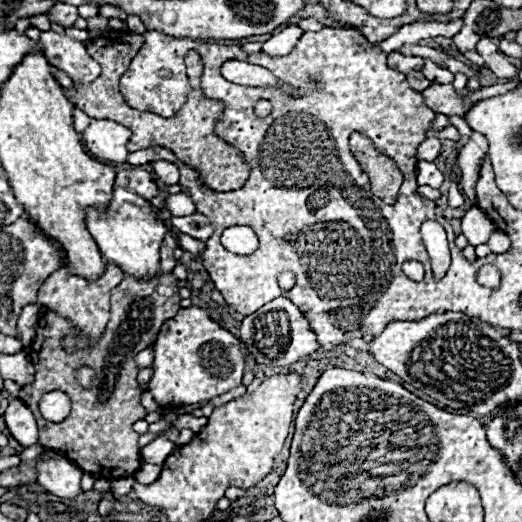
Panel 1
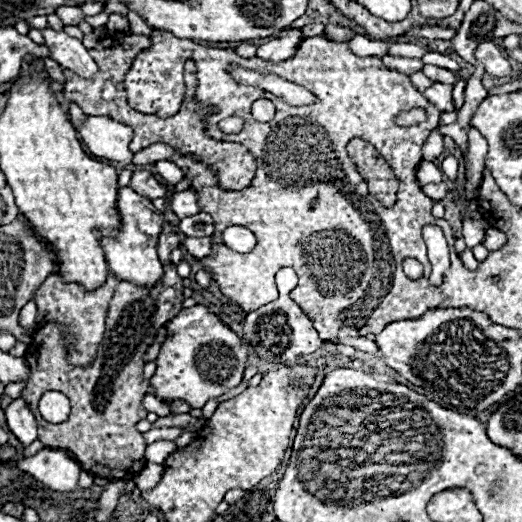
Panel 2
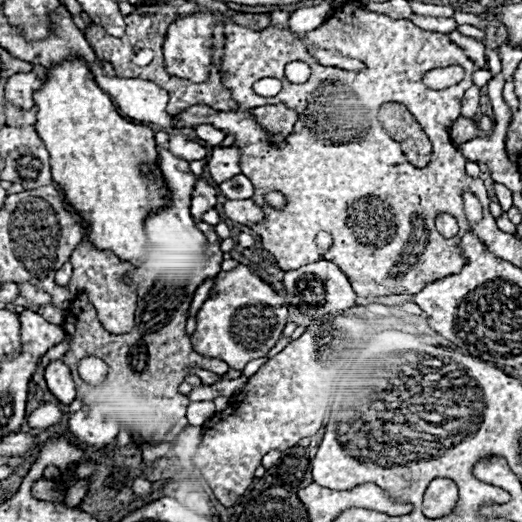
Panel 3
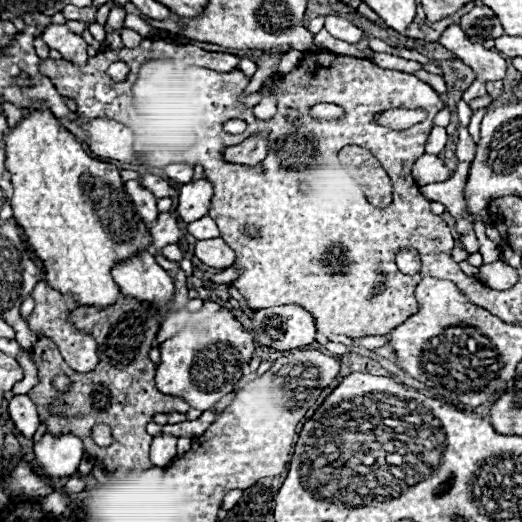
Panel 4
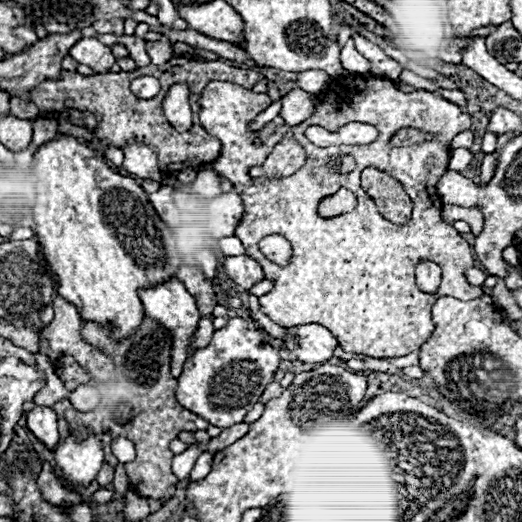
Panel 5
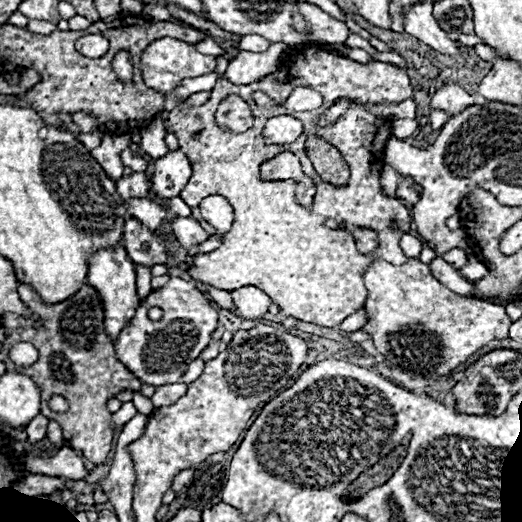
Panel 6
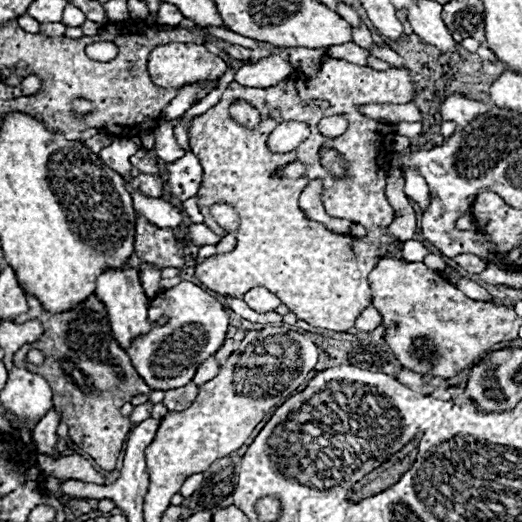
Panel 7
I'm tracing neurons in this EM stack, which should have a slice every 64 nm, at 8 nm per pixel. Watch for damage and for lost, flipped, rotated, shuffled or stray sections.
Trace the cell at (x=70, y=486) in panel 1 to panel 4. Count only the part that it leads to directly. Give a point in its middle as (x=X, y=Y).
(x=60, y=456)

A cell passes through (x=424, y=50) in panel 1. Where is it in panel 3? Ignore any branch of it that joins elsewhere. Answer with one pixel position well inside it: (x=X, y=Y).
(x=419, y=9)

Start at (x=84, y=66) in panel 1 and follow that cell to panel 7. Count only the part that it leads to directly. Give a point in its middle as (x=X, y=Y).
(x=49, y=8)

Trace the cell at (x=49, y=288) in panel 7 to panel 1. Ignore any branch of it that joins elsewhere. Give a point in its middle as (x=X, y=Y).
(x=52, y=178)

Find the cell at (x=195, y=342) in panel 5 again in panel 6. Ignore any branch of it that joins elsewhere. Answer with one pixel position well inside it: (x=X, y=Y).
(x=145, y=288)

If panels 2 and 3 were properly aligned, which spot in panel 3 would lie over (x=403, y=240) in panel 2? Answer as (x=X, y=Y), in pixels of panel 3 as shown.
(x=439, y=200)

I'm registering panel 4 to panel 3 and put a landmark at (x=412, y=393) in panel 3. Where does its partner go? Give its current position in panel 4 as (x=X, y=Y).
(x=374, y=433)

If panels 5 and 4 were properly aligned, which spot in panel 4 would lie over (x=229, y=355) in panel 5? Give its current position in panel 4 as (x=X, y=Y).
(x=208, y=339)

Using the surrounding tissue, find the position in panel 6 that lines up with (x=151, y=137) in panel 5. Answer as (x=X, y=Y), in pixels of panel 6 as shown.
(x=96, y=93)

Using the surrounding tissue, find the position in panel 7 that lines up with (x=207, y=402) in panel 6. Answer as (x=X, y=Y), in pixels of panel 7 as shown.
(x=216, y=405)

